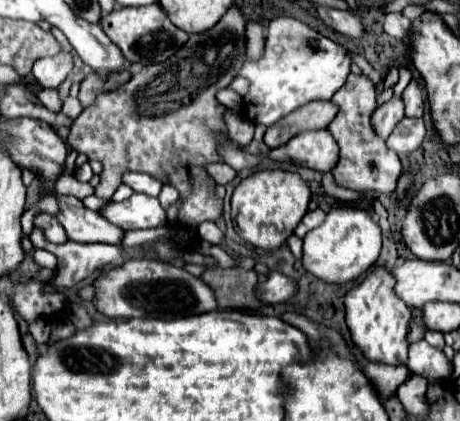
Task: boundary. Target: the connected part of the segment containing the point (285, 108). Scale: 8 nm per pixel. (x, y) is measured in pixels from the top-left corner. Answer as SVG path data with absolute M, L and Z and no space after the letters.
M293 17L273 19L269 23L263 57L255 63L247 61L239 73L251 83L245 95L247 117L253 123L269 127L309 101L329 101L351 73L351 55L343 45L337 45Z

